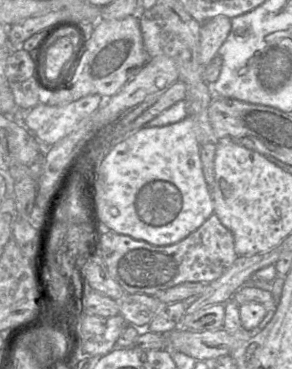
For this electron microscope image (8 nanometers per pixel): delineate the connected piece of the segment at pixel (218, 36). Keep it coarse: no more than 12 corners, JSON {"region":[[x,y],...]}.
{"region":[[231,19],[202,23],[199,61],[207,68],[231,31]]}

